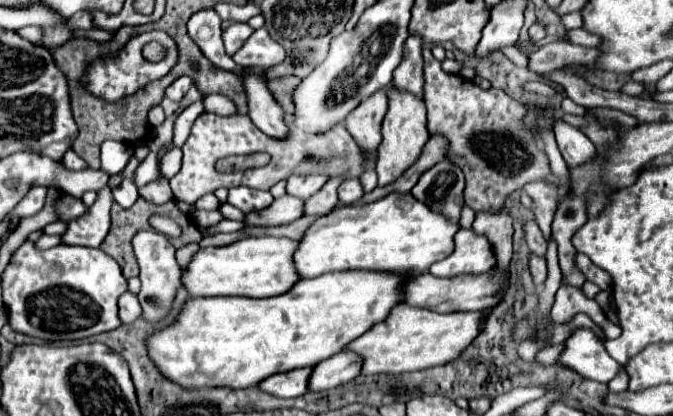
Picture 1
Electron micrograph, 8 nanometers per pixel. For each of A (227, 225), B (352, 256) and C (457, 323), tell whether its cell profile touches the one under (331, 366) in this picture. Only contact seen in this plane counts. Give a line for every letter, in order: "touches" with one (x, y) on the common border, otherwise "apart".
A: apart
B: apart
C: touches (358, 356)

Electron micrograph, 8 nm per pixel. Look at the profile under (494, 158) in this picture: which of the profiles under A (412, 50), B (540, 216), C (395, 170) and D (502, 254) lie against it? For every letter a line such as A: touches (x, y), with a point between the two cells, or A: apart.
A: touches (423, 72)
B: touches (535, 182)
C: touches (426, 116)
D: touches (490, 212)

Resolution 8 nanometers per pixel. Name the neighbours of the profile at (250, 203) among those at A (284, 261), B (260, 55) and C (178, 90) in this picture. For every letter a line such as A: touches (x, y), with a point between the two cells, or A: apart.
A: apart
B: apart
C: apart

